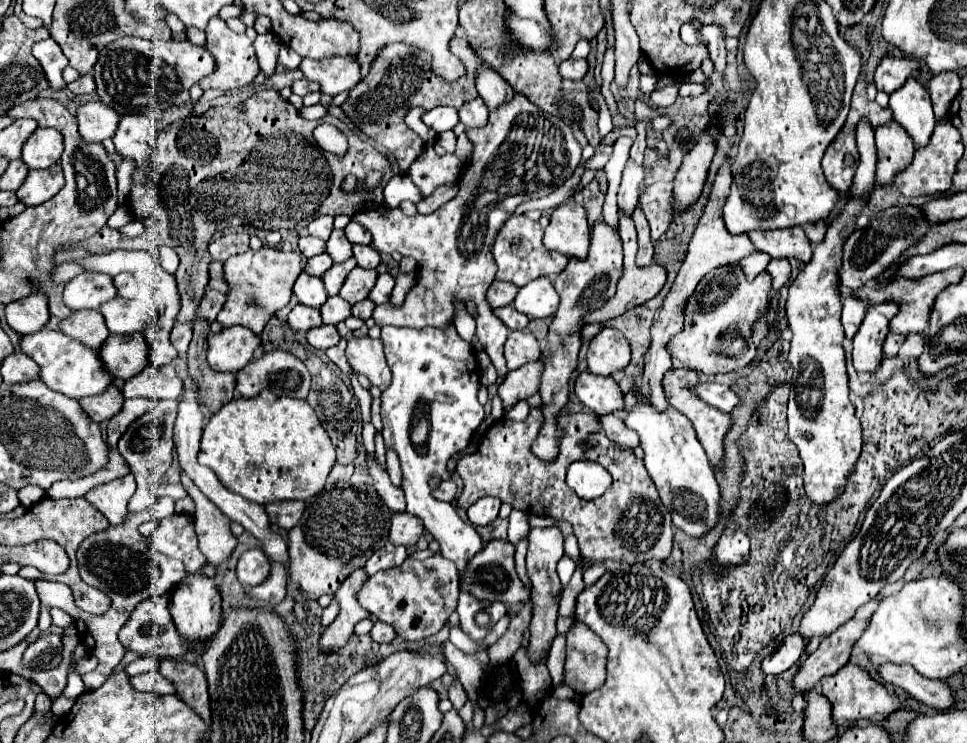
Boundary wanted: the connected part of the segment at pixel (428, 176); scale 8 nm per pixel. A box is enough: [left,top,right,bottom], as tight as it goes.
[408,146,460,196]

